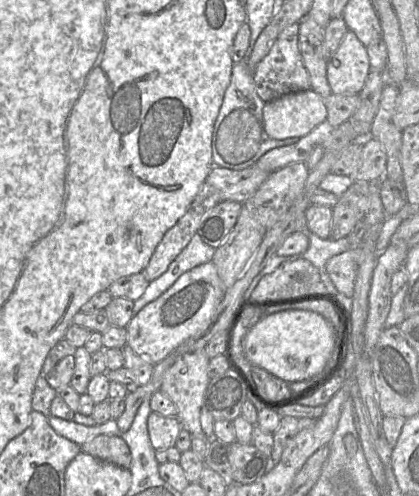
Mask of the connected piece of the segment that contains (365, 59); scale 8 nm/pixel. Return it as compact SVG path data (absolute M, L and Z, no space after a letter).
M348 31L338 49L327 59L327 79L334 94L358 94L372 67L367 47Z

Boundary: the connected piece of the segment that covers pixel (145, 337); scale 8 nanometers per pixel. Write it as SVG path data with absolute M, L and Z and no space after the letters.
M213 261L199 265L184 274L156 300L136 313L126 327L127 345L153 365L164 360L188 339L201 334L218 316L218 308L227 288L222 283Z

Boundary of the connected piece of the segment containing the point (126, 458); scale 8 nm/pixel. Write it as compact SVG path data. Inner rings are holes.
M99 435L81 445L85 452L99 460L129 469L131 452L120 436Z

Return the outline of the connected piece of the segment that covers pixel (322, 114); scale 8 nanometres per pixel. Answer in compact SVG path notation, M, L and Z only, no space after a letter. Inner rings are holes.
M311 89L266 102L263 109L265 129L278 140L303 137L327 118L326 100Z

